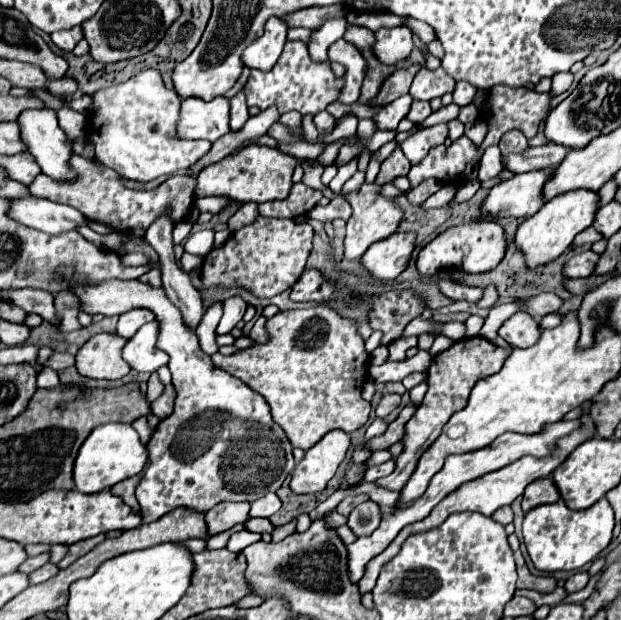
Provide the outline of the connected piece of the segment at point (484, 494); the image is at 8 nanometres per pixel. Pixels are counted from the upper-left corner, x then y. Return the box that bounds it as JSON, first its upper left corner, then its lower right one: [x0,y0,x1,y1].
[359,415,595,595]

